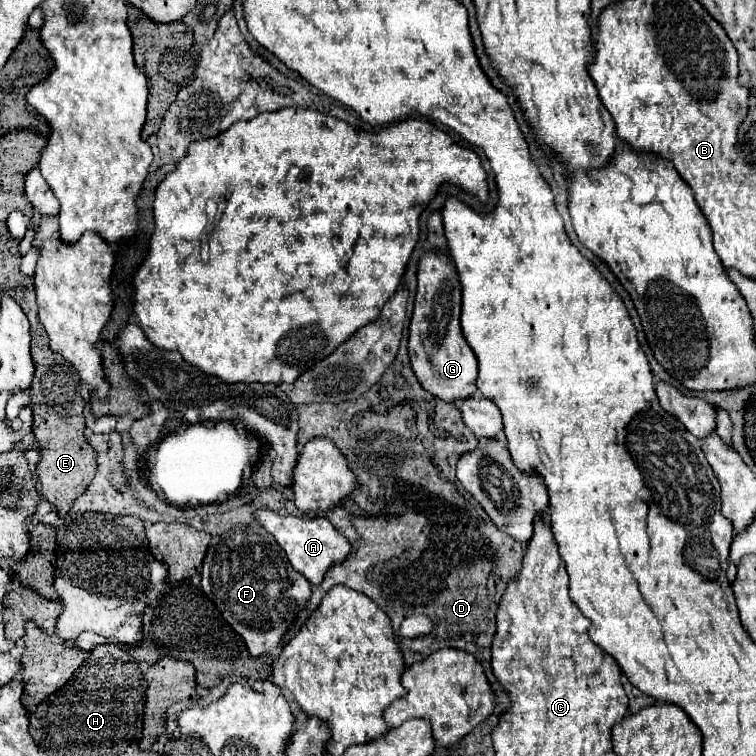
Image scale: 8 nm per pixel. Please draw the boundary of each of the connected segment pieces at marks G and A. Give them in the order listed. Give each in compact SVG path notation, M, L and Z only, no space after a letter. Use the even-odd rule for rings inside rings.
M430 250L420 258L416 278L418 292L408 338L412 370L418 376L424 390L446 402L456 402L474 396L478 392L476 388L478 362L460 328L462 286L458 280L458 270L448 254L440 250Z
M258 508L254 518L262 528L266 528L276 538L294 570L304 574L310 584L320 584L326 570L332 564L346 558L346 554L352 550L350 542L334 530L332 522L326 516L292 516L292 514L276 514L270 508Z

